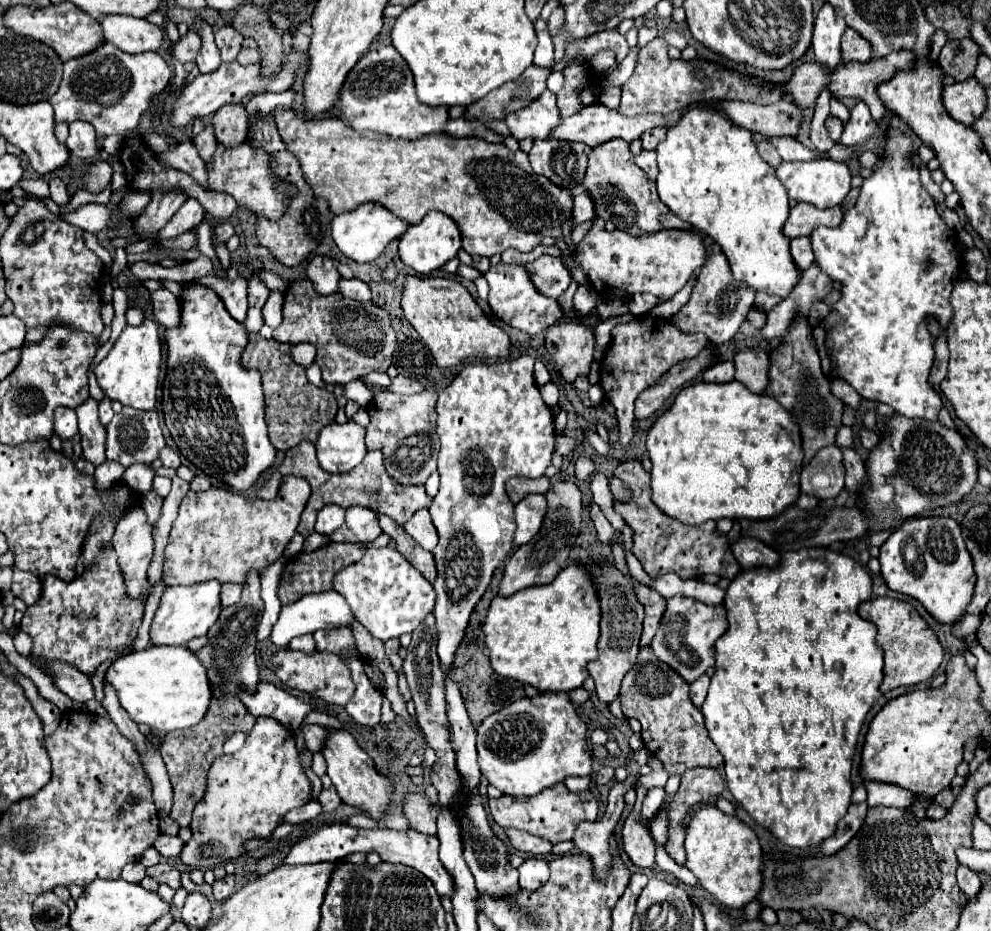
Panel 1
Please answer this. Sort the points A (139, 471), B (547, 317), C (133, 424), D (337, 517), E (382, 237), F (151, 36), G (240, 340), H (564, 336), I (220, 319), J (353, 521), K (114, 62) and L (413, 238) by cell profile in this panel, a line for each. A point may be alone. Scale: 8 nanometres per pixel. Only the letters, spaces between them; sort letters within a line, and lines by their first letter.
A
B
C
D
E
F
G I
H
J
K
L

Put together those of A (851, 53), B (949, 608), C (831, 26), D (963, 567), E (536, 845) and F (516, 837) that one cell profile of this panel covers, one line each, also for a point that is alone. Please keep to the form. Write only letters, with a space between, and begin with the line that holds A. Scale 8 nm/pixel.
A
B D
C
E F

